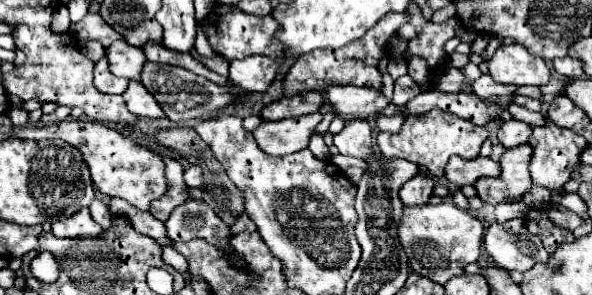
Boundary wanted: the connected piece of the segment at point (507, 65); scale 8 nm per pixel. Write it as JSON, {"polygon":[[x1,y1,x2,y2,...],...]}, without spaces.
{"polygon":[[511,43,501,45,493,57,487,61,489,73,499,83,513,83,513,85,547,85,549,81,549,67,543,59,533,57,523,45]]}

